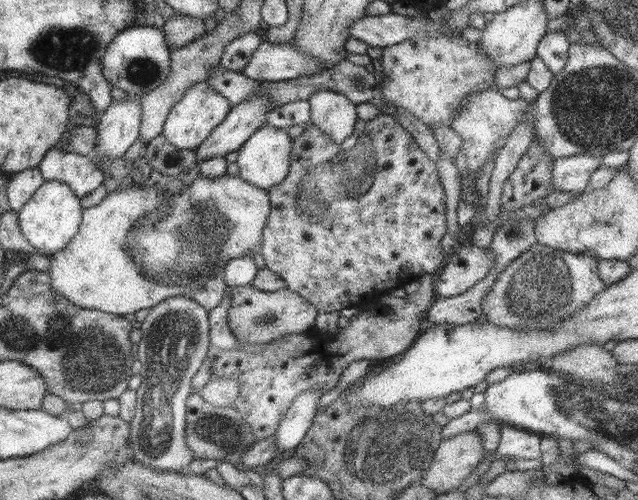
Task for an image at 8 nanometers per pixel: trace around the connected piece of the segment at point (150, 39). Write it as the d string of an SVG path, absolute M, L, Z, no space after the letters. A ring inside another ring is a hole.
M133 25L119 32L103 56L103 77L112 87L119 87L130 95L142 96L160 87L171 72L171 50L163 30L156 27Z

